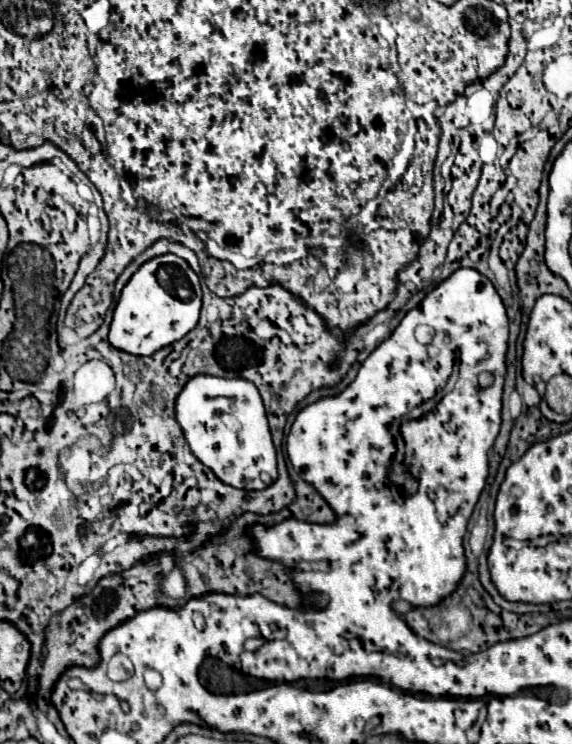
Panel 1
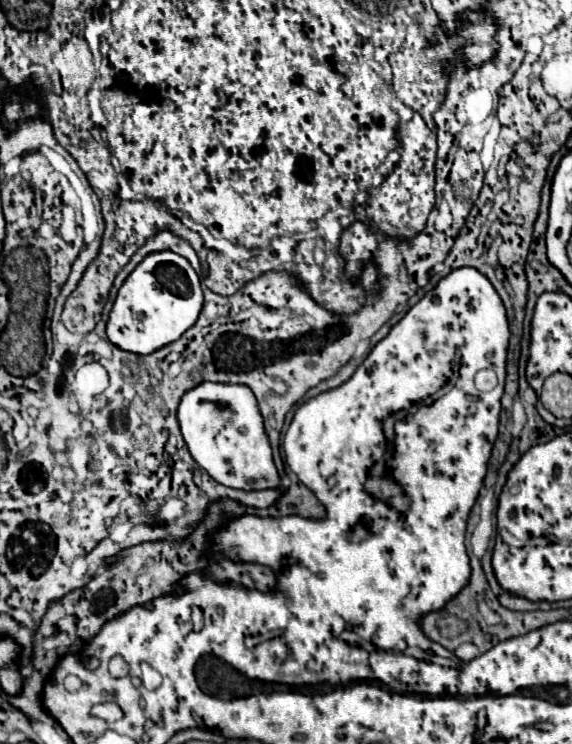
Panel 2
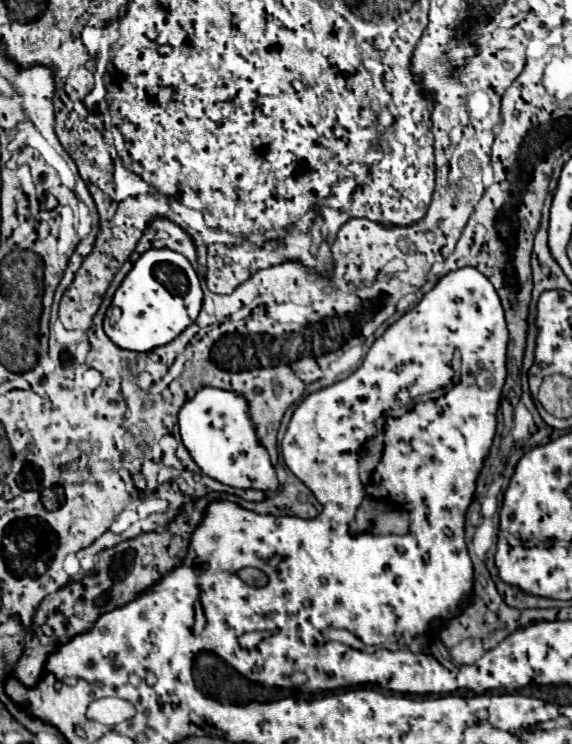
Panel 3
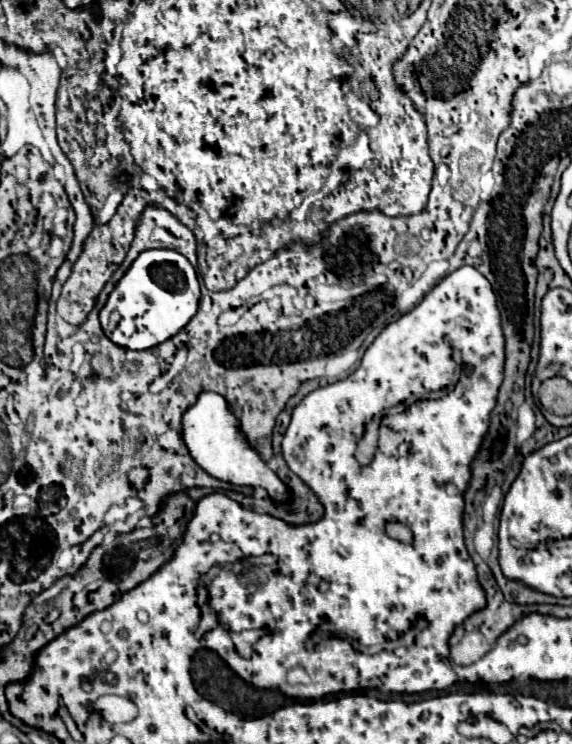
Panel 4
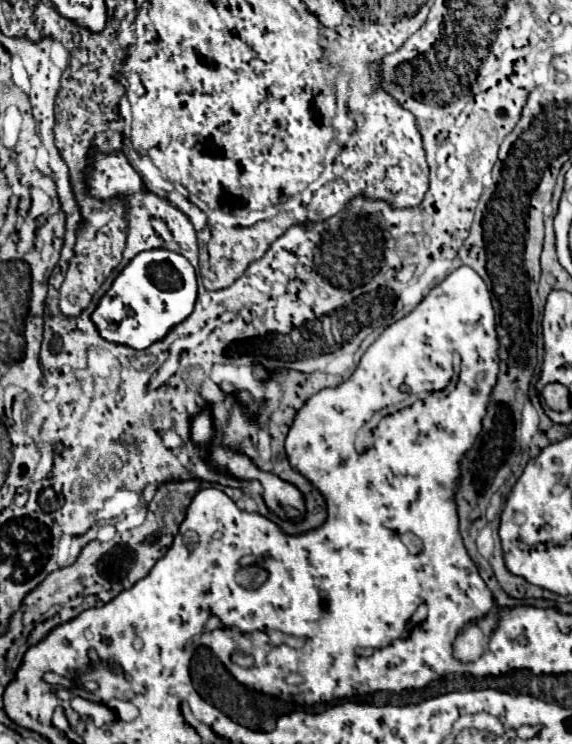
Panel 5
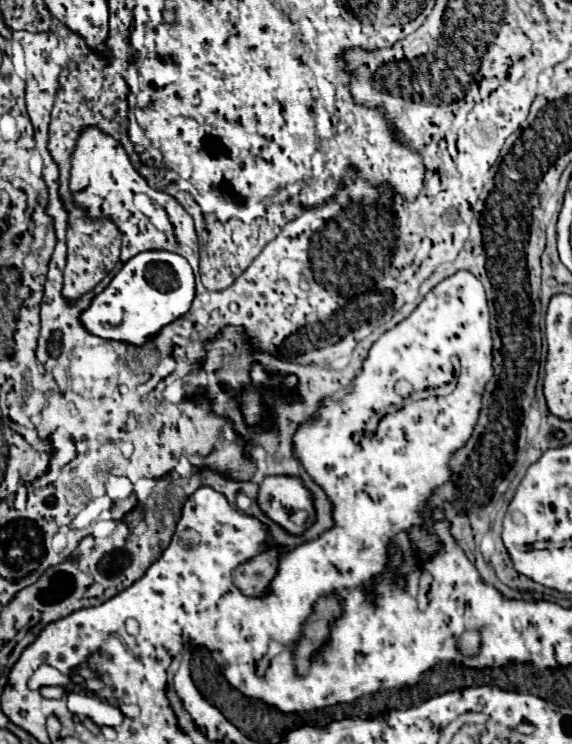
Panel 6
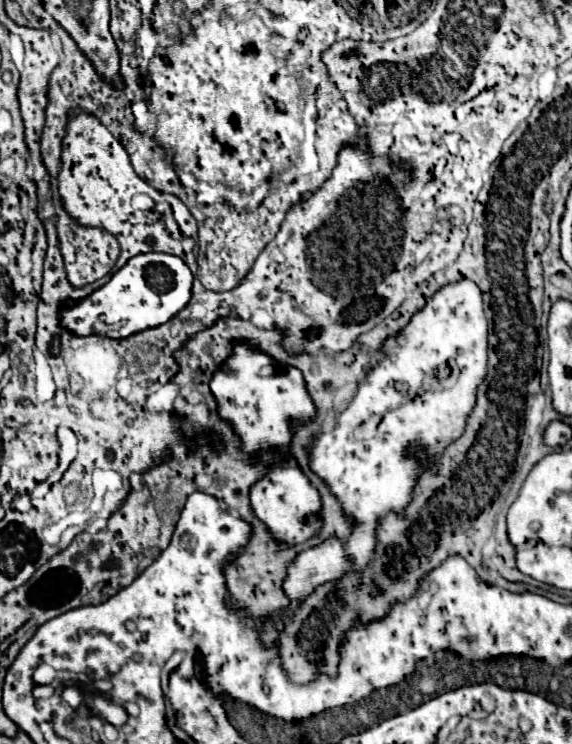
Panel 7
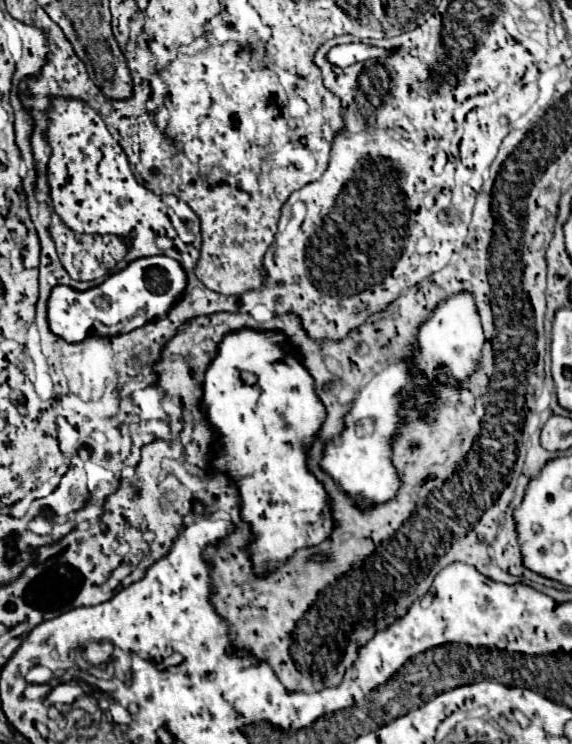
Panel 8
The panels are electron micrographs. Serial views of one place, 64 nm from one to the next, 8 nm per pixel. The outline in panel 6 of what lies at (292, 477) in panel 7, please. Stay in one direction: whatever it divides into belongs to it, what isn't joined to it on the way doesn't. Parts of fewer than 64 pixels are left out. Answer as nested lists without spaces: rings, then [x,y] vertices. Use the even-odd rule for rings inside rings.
[[[266,476],[260,484],[258,504],[268,518],[292,534],[302,534],[306,524],[312,524],[312,496],[308,496],[308,490],[300,480],[288,476]]]

